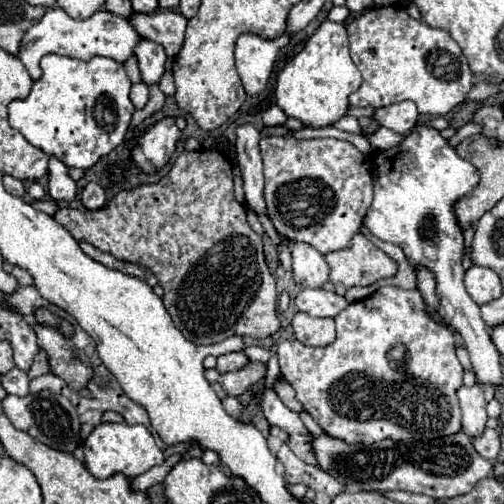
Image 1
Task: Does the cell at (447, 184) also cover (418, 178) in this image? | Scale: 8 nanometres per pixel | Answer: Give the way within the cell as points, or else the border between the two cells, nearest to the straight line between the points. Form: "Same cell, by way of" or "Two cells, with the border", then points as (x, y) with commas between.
Same cell, by way of (433, 183)

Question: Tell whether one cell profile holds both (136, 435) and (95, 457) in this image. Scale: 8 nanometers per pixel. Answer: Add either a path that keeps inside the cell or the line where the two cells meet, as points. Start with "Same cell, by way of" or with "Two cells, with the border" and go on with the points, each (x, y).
Same cell, by way of (116, 457)

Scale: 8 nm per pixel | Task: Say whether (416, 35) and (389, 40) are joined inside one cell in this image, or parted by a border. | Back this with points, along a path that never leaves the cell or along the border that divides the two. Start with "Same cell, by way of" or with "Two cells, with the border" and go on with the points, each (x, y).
Same cell, by way of (405, 43)

